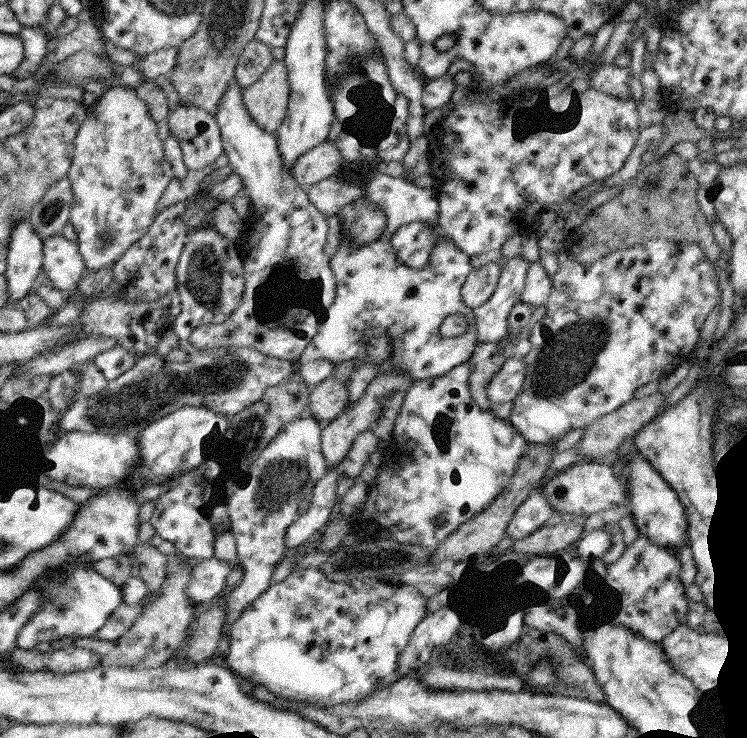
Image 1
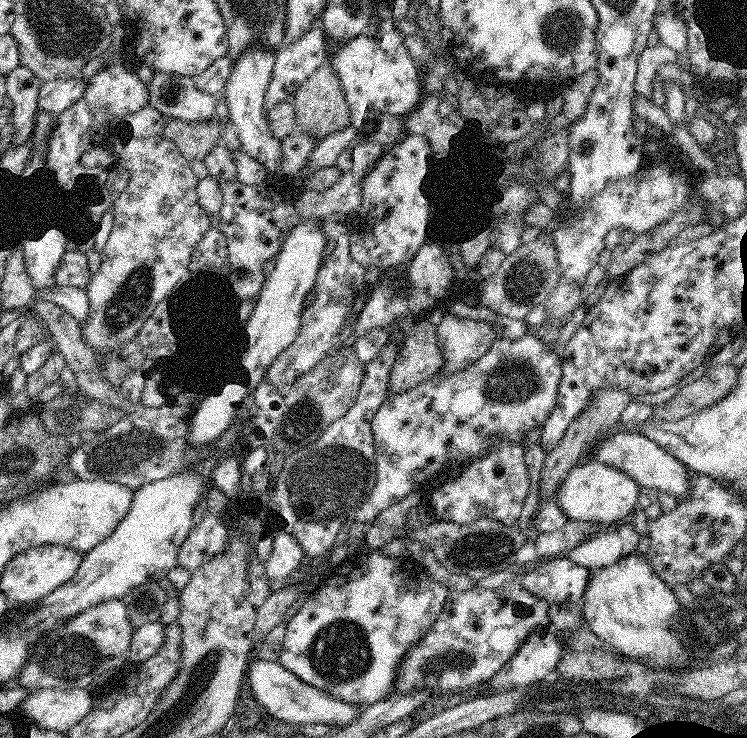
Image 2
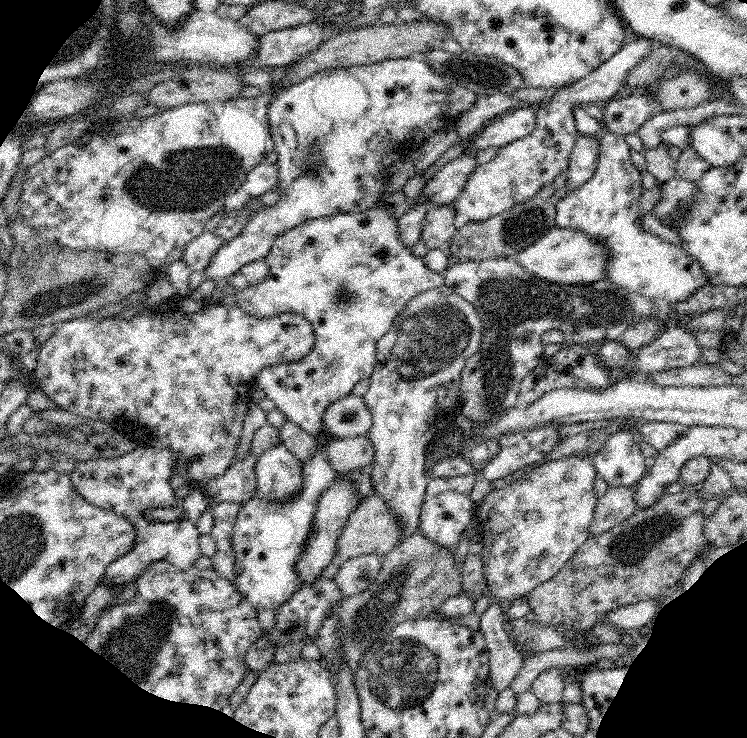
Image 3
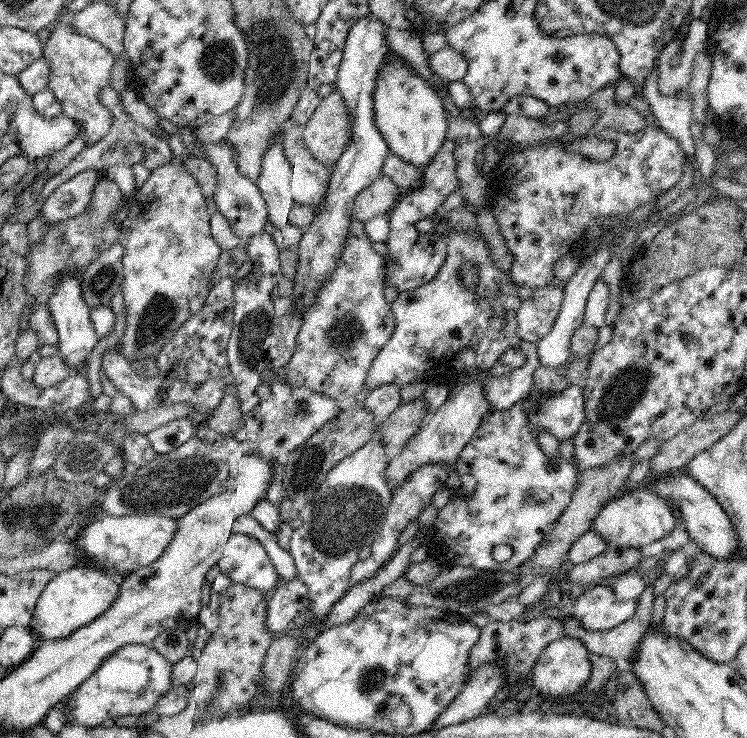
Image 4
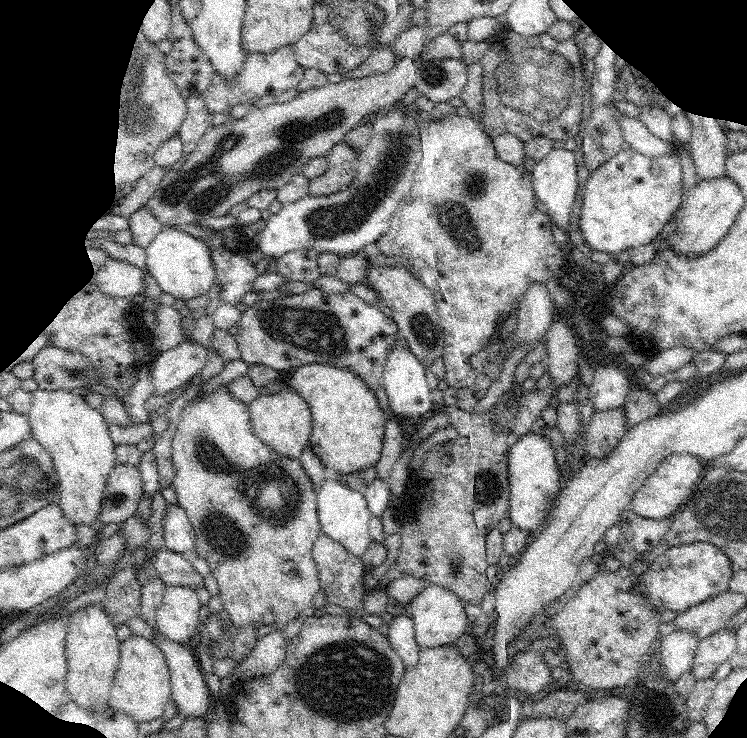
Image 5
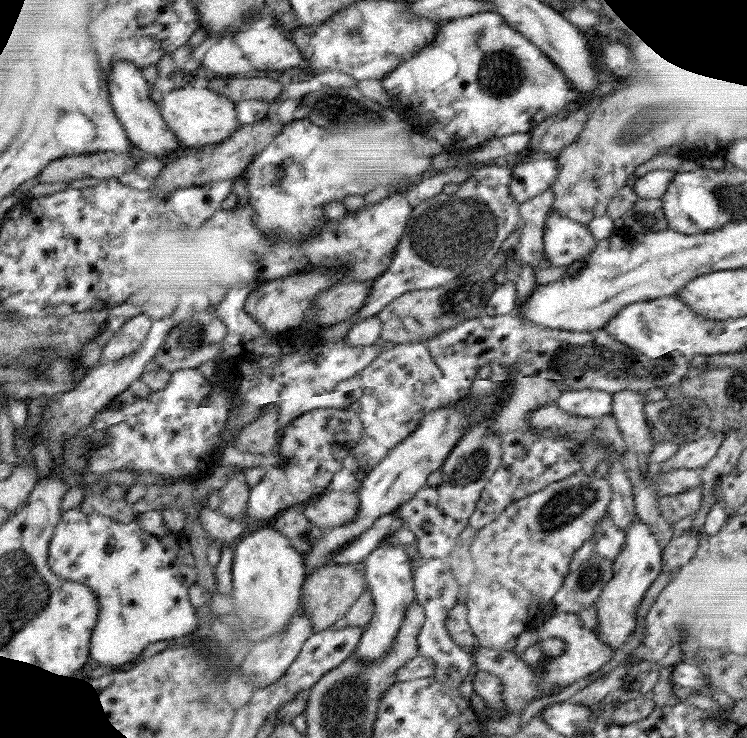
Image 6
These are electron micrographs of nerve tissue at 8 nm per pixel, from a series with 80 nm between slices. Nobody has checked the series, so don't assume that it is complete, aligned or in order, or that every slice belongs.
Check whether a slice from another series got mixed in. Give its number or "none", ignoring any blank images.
5

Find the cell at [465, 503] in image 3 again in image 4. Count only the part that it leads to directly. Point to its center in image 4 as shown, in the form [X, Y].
[239, 200]

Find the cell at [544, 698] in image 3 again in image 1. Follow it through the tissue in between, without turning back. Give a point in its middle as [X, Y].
[34, 39]

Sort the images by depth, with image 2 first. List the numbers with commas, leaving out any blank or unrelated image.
2, 6, 4, 1, 3

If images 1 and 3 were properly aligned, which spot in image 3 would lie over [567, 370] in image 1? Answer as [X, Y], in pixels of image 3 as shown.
[202, 163]

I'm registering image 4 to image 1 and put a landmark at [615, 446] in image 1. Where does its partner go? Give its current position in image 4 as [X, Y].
[677, 473]

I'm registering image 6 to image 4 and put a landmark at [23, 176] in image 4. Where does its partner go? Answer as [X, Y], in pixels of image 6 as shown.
[623, 698]

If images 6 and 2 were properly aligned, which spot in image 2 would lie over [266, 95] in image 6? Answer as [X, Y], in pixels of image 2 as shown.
[552, 536]

